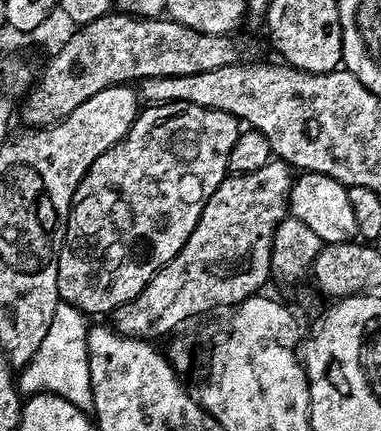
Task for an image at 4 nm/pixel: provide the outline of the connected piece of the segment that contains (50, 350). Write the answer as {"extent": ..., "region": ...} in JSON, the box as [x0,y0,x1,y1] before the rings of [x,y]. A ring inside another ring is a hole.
{"extent":[17,303,93,408],"region":[[[59,303],[57,310],[53,310],[53,322],[49,322],[49,334],[45,334],[41,346],[37,346],[37,354],[33,354],[31,361],[18,373],[17,384],[24,393],[51,392],[73,402],[78,408],[91,408],[93,390],[87,357],[87,320],[80,308]]]}

